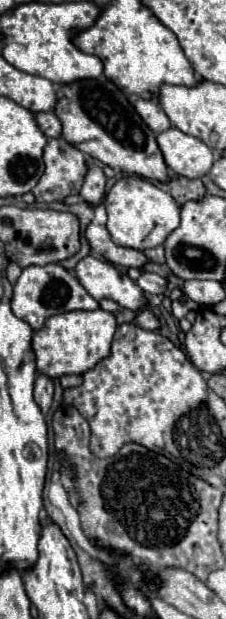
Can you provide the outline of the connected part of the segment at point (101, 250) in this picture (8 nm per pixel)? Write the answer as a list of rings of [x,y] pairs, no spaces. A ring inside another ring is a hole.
[[[89,223],[87,229],[85,229],[85,237],[89,241],[93,257],[105,259],[105,261],[109,261],[113,265],[127,267],[127,269],[129,267],[141,269],[147,263],[147,257],[141,251],[115,245],[111,241],[111,235],[109,235],[109,231],[107,231],[105,225],[93,225],[93,223]]]

